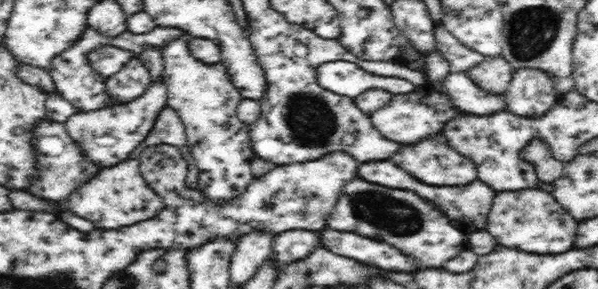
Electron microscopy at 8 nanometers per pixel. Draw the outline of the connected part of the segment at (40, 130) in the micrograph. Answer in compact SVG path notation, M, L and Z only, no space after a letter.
M43 119L35 125L33 136L38 139L41 136L58 136L63 140L63 144L67 146L67 150L61 152L58 158L44 157L43 154L37 153L36 166L39 168L39 176L33 182L33 186L29 186L29 193L32 195L42 197L43 199L63 200L83 184L87 184L89 180L99 174L98 172L103 169L100 166L95 166L84 154L81 152L79 145L67 134L65 125L63 123L52 121L51 119Z

